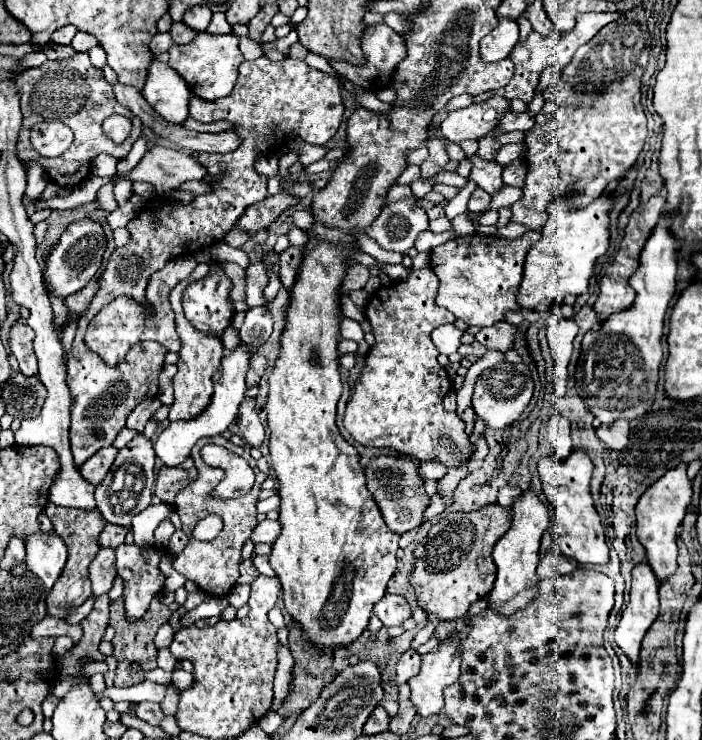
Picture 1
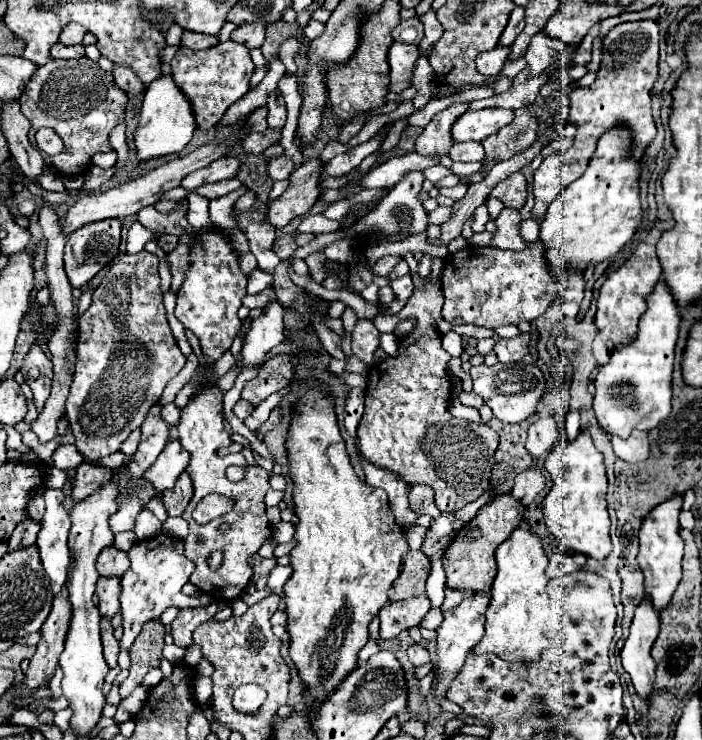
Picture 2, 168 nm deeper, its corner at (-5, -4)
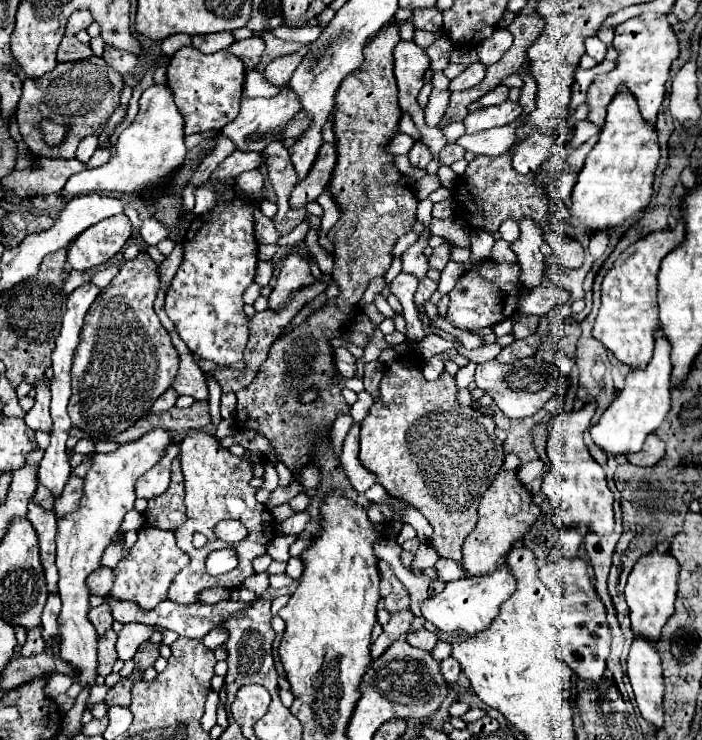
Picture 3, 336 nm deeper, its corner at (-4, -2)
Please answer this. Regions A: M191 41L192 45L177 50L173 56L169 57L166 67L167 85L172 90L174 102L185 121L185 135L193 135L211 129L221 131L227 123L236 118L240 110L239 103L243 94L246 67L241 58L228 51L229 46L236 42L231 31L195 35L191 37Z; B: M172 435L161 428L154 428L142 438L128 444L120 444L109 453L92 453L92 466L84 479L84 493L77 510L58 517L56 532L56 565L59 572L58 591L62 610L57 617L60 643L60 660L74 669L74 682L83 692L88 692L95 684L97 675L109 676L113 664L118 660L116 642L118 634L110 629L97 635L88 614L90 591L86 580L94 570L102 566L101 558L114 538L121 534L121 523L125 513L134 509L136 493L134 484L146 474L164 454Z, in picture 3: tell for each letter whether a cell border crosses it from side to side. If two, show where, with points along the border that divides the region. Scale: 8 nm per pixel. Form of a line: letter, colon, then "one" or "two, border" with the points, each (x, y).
A: two, border (192, 45), (204, 53), (213, 53), (220, 49), (227, 49)
B: two, border (99, 636), (97, 638), (98, 673)

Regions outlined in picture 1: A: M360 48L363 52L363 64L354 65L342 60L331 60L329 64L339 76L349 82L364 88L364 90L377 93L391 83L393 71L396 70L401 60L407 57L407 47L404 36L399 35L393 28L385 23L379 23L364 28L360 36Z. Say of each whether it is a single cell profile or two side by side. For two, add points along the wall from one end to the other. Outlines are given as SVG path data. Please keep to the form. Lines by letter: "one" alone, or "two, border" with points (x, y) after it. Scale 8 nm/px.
A: one

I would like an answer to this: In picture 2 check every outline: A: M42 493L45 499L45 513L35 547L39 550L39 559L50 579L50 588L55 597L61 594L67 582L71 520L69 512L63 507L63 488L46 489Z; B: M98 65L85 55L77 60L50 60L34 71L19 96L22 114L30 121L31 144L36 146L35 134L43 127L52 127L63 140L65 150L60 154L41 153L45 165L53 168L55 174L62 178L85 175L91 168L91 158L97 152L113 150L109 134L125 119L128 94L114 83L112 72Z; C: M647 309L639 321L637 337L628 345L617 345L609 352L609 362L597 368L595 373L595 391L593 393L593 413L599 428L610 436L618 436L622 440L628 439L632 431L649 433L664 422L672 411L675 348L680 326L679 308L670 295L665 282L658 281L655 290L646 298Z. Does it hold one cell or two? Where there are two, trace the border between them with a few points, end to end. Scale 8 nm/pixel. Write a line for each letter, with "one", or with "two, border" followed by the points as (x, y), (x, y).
A: one
B: one
C: one

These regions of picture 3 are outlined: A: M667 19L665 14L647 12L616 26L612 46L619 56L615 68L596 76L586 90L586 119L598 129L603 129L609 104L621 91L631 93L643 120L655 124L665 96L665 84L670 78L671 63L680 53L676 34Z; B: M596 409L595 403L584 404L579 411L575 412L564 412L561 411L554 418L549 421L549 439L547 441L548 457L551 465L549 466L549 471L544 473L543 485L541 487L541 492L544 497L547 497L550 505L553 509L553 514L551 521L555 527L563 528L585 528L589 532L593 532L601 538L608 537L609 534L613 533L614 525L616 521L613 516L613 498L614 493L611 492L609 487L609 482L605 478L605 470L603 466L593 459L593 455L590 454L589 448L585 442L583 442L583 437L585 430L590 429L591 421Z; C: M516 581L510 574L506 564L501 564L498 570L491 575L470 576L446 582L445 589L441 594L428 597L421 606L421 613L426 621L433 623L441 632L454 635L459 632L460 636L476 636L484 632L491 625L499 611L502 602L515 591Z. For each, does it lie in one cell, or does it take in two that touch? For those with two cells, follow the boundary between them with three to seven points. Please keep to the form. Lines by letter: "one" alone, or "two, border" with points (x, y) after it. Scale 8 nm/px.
A: one
B: one
C: one

